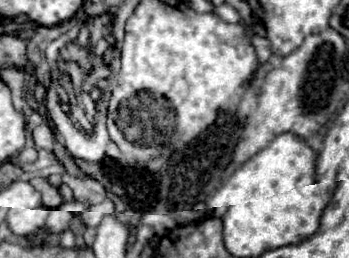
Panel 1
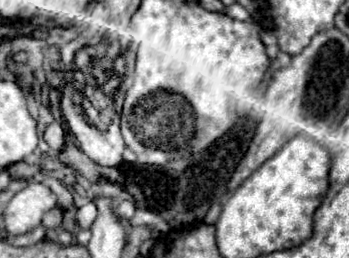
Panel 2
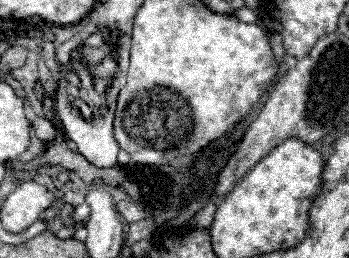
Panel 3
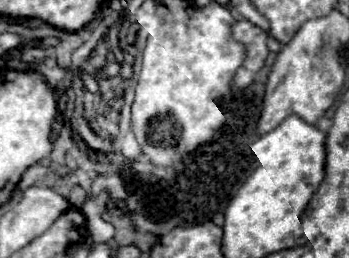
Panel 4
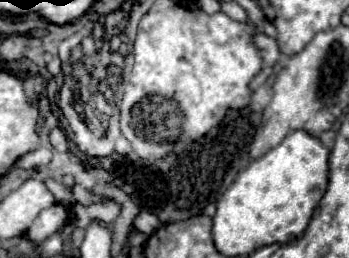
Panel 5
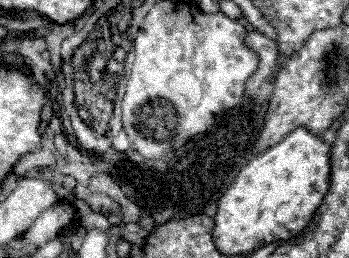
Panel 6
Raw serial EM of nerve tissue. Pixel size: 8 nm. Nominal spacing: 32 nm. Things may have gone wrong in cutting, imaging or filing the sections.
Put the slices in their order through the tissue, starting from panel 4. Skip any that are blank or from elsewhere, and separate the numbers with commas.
4, 6, 5, 1, 2, 3

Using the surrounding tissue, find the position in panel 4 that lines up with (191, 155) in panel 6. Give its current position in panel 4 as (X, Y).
(198, 165)

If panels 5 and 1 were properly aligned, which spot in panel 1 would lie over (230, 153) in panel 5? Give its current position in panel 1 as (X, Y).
(219, 154)

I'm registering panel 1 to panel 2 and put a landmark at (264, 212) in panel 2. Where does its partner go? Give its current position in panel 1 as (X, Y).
(270, 209)

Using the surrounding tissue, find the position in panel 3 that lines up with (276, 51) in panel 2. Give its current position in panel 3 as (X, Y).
(281, 53)

